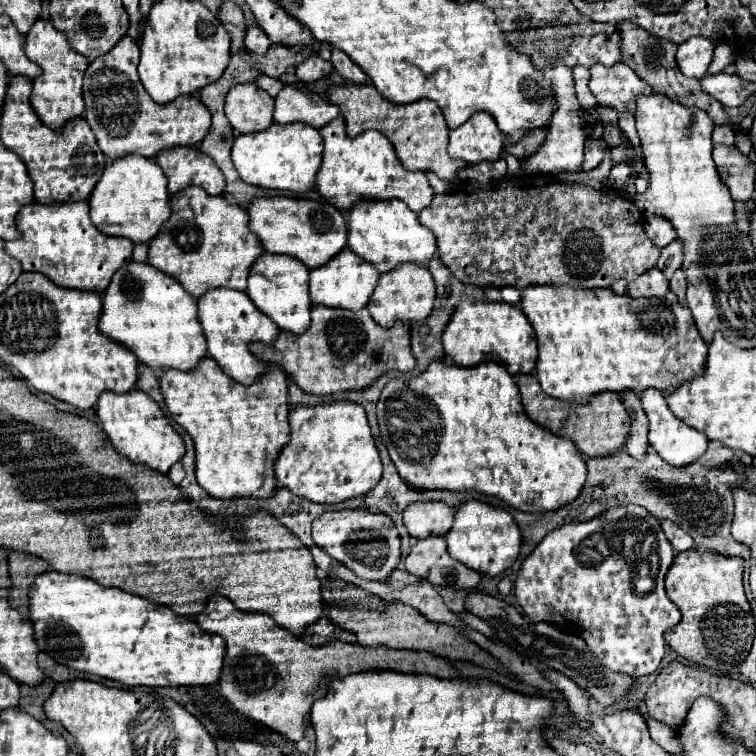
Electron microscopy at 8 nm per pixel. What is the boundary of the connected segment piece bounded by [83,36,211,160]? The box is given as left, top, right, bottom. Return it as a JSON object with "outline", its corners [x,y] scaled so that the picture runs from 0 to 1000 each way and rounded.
{"outline":[[[163,48],[142,71],[118,82],[110,101],[112,159],[131,196],[147,212],[165,204],[202,209],[210,198],[229,193],[258,193],[276,175],[279,151],[258,127],[237,127],[226,138],[208,138],[192,122],[181,101],[184,61]]]}

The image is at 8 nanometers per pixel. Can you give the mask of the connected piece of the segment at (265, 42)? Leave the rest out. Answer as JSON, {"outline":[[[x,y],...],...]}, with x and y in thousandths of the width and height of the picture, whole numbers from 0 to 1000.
{"outline":[[[335,32],[324,40],[324,63],[327,66],[332,66],[337,71],[348,71],[356,61],[358,61],[356,48],[340,32]]]}

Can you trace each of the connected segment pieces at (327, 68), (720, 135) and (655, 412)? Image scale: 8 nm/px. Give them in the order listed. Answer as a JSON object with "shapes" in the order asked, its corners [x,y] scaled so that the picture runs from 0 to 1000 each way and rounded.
{"shapes":[[[[417,74],[414,79],[409,79],[409,82],[403,82],[398,90],[393,90],[393,103],[396,103],[398,108],[417,108],[417,106],[433,101],[438,93],[440,93],[438,82],[425,79],[422,74]]],[[[954,164],[954,167],[946,167],[943,169],[943,188],[946,190],[970,190],[972,188],[972,172],[967,164]]],[[[856,513],[848,521],[848,537],[853,542],[853,550],[858,556],[858,587],[866,593],[866,598],[885,614],[890,616],[901,616],[901,614],[914,614],[917,608],[922,608],[922,603],[927,603],[927,598],[933,598],[935,593],[935,577],[914,563],[909,563],[903,556],[893,553],[888,548],[888,542],[882,540],[882,532],[877,526],[874,516],[866,513]]]]}

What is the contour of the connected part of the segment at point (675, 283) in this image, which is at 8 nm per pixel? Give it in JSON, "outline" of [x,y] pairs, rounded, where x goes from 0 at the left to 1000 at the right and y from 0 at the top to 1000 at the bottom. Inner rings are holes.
{"outline":[[[898,354],[893,362],[890,362],[890,368],[888,368],[888,384],[896,389],[896,394],[898,394],[898,399],[906,399],[906,381],[909,381],[909,370],[906,370],[906,357],[903,354]]]}

